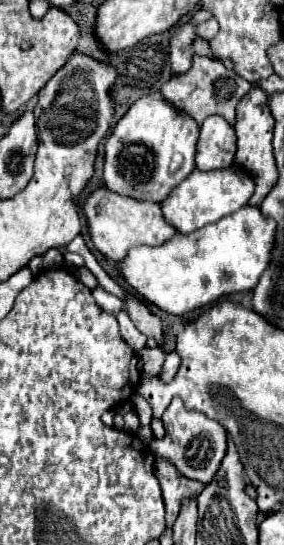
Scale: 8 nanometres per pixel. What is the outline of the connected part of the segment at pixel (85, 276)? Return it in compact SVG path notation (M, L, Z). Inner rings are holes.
M85 265L77 269L77 279L79 279L85 287L89 287L89 289L95 289L95 287L97 287L97 279L95 279L95 275L93 275Z

